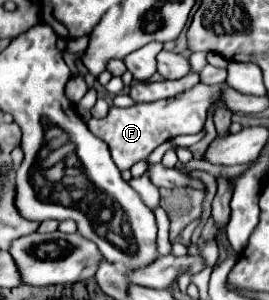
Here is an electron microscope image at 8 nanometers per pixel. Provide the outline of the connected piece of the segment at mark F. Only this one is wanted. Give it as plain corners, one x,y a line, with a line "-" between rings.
198,83
190,91
184,91
182,95
170,97
170,99
160,99
152,103
136,103
128,109
118,109
110,107
110,113
104,119
90,119
88,127
90,131
100,137
112,153
112,159
120,171
130,169
134,163
146,159
160,143
174,139
178,135
188,135
188,133
198,133
204,123
210,107
222,103
222,91
228,87
228,83
218,83
218,85
204,85

